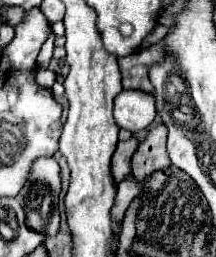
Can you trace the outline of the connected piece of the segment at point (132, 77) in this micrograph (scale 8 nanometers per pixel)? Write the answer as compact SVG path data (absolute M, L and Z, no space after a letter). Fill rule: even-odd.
M154 44L142 52L118 58L120 72L122 72L122 86L124 88L134 88L134 90L144 90L144 92L154 92L154 86L148 78L150 66L154 62L162 62L166 56L166 48L160 44Z

